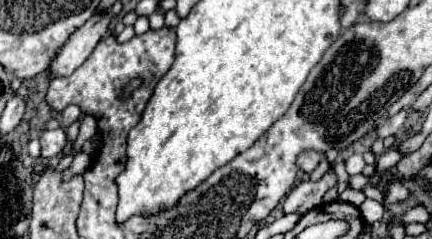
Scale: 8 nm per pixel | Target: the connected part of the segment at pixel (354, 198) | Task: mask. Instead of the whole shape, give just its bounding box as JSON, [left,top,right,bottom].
[340,188,366,206]

